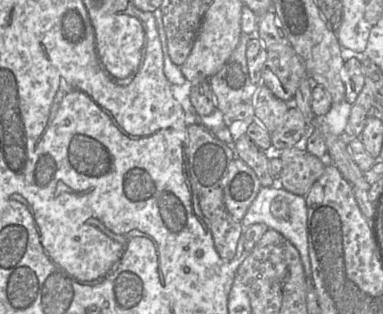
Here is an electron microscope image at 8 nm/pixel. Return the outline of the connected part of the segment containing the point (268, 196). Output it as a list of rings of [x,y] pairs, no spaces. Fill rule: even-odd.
[[[272,186],[262,187],[240,223],[245,228],[254,223],[263,223],[268,226],[268,228],[280,232],[298,250],[306,278],[310,278],[313,283],[308,253],[307,207],[305,196],[291,193],[284,188],[277,189]]]

